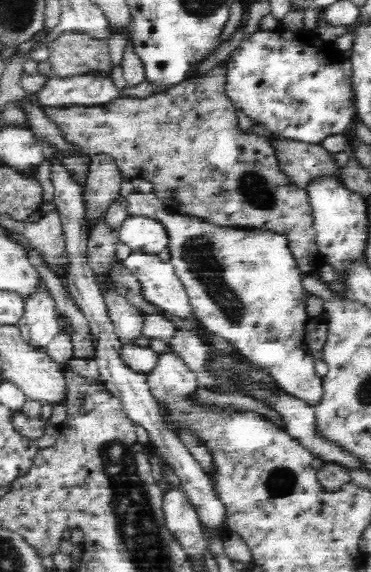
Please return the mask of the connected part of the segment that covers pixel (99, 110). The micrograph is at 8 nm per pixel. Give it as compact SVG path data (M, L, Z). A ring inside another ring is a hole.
M220 63L218 66L212 68L207 74L196 76L196 79L190 79L190 81L182 81L175 87L162 91L162 94L155 94L148 98L132 98L119 96L114 101L106 103L106 105L98 105L91 107L82 107L72 105L69 107L42 107L43 113L47 119L52 121L52 124L58 127L59 133L64 136L67 143L70 143L73 147L76 147L76 151L88 155L91 159L98 155L104 155L110 159L114 159L114 163L120 170L120 173L124 178L140 178L149 181L153 184L153 191L158 196L158 199L162 200L174 213L180 215L188 215L189 217L206 221L210 225L216 225L217 227L228 227L242 230L258 230L258 231L270 231L277 235L286 236L286 242L288 242L288 250L294 257L298 270L304 275L312 274L317 271L325 260L320 251L318 251L316 245L316 231L314 230L314 219L312 216L311 205L309 202L309 195L307 190L300 189L296 184L290 181L290 178L281 170L280 164L278 164L278 158L276 158L276 148L273 143L268 141L265 136L259 136L255 133L243 133L240 131L238 125L238 119L235 115L237 110L232 106L232 102L228 100L225 93L226 84L226 63Z

